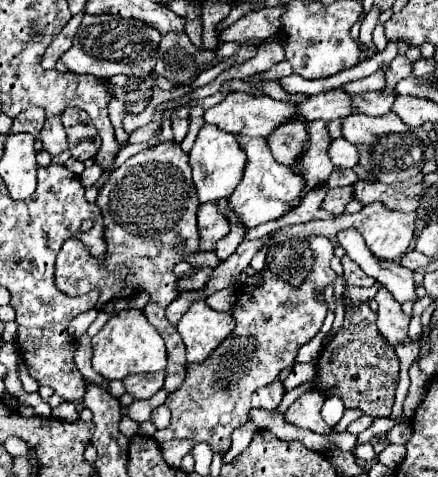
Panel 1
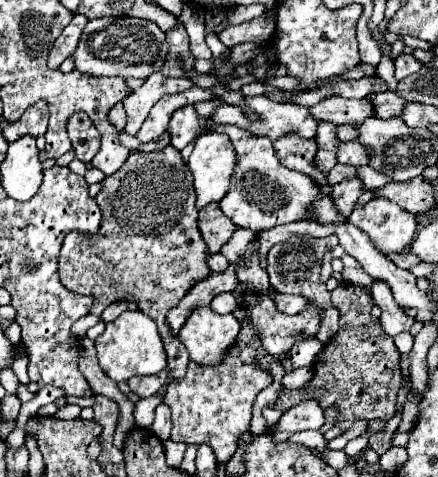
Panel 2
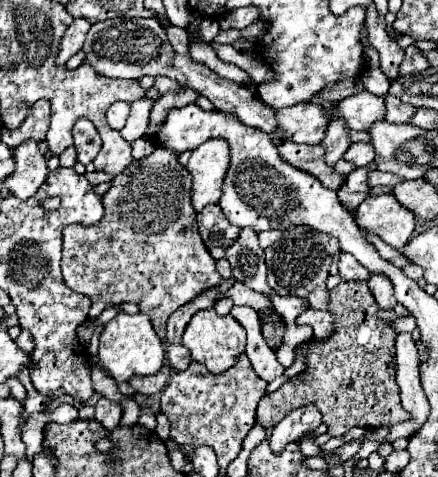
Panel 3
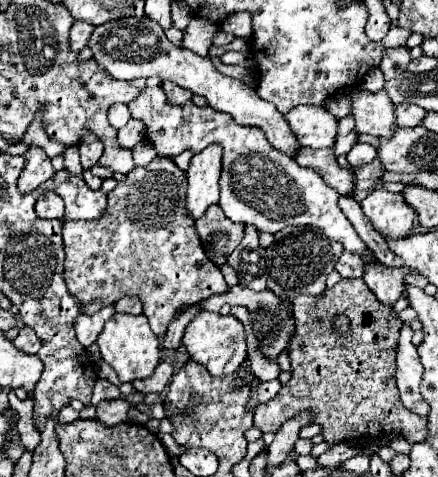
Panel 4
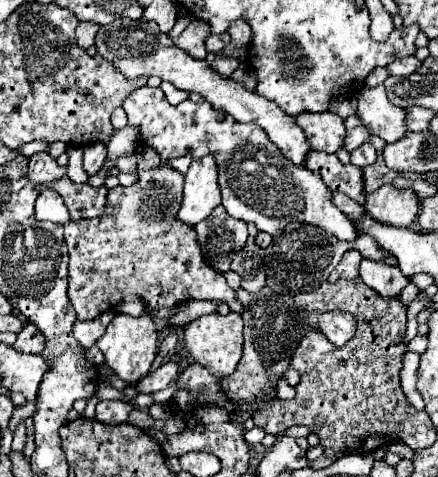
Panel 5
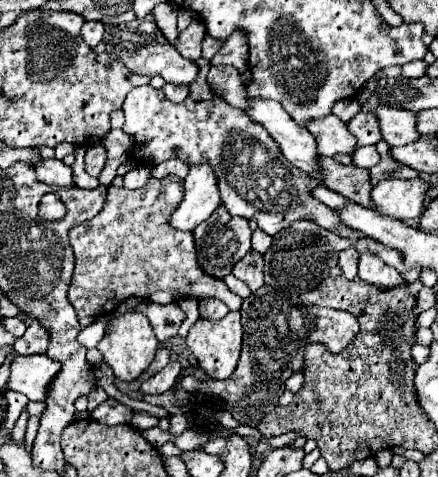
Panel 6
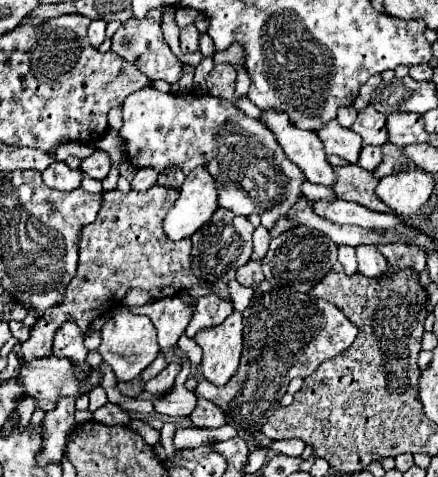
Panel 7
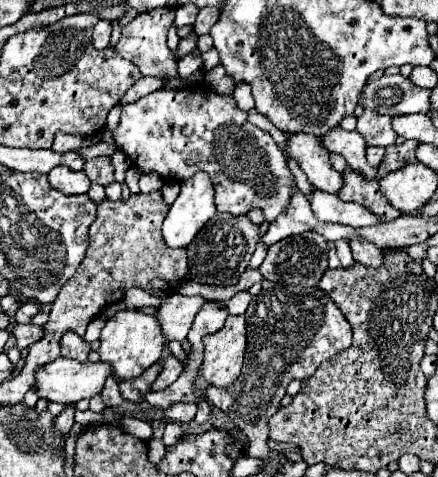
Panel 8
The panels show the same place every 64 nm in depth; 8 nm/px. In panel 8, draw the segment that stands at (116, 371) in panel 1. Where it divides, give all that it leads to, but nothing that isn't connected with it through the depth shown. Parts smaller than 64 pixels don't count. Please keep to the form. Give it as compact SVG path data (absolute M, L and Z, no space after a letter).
M120 310L116 316L112 316L106 326L102 328L100 336L100 360L112 364L116 376L120 380L136 378L146 368L156 364L164 350L164 336L160 332L160 324L154 316L148 316L140 310Z

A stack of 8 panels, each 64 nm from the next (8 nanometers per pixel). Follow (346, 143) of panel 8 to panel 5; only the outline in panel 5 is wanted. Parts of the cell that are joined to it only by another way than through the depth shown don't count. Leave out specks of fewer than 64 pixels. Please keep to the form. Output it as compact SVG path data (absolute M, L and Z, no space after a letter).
M332 112L296 116L296 124L306 132L308 142L318 152L334 154L344 146L344 120Z

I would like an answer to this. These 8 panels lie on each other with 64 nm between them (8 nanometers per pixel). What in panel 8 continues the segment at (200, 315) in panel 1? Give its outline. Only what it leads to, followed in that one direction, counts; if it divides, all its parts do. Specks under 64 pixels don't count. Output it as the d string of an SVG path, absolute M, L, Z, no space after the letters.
M228 316L224 328L212 336L204 336L202 376L208 384L226 388L240 376L246 352L246 318Z

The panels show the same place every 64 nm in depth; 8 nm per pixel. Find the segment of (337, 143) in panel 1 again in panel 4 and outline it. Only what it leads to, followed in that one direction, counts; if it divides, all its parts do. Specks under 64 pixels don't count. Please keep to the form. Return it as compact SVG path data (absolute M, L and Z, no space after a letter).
M356 144L350 152L348 152L348 162L350 166L362 166L362 164L368 164L376 158L376 148L370 146L370 144Z

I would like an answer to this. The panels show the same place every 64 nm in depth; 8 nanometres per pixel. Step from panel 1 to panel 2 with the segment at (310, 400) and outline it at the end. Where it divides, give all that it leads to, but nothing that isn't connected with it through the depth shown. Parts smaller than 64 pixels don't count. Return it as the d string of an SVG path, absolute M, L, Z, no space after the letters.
M316 400L300 402L292 410L284 412L282 418L276 424L276 430L272 432L272 442L280 444L288 440L288 430L320 430L324 418L320 404Z

